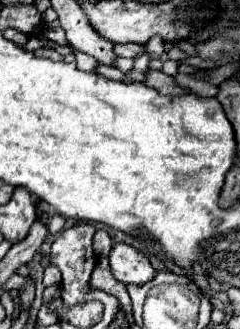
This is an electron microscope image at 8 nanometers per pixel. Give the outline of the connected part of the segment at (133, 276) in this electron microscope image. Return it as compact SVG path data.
M120 242L110 252L110 268L118 282L122 284L136 284L144 286L156 276L146 254L138 252L136 248Z

